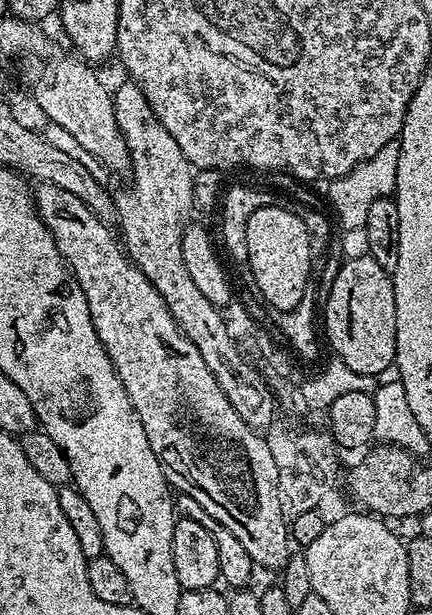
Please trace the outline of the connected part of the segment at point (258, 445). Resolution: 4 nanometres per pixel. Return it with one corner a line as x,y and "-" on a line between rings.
44,182
36,187
37,216
55,238
59,254
87,298
95,334
99,334
99,342
103,342
103,350
107,350
119,374
119,382
123,382
123,390
127,390
127,398
131,398
131,406
143,422
147,442
151,442
151,450
155,450
170,485
181,484
180,495
195,498
215,522
227,526
227,530
243,542
243,550
247,550
258,569
281,570
291,553
291,528
279,506
279,463
268,442
261,437
264,435
249,428
243,418
235,414
235,408
227,402
227,394
223,394
223,388
215,382
215,374
211,374
199,350
181,333
175,318
171,318
171,310
167,310
167,302
159,298
159,290
133,265
114,229
79,202
75,194
67,194
67,190

